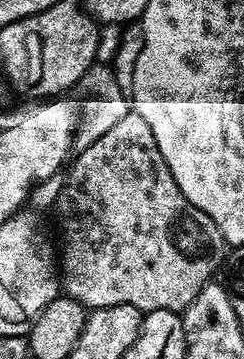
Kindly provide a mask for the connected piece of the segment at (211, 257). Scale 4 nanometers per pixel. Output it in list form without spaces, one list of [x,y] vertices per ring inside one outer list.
[[[130,111],[126,117],[119,119],[119,123],[115,123],[115,127],[111,127],[111,131],[107,131],[107,135],[95,139],[95,143],[91,143],[85,149],[80,150],[72,158],[68,169],[64,174],[64,177],[66,176],[65,182],[62,183],[61,190],[57,193],[57,221],[61,224],[59,285],[64,296],[78,301],[89,311],[102,309],[103,307],[115,307],[116,305],[130,305],[142,311],[151,309],[183,311],[195,300],[203,286],[210,284],[214,280],[213,272],[216,269],[218,272],[223,261],[221,248],[226,248],[227,242],[221,236],[219,227],[215,227],[213,220],[203,211],[199,211],[199,207],[195,207],[190,203],[183,195],[183,191],[179,191],[179,187],[175,183],[175,179],[171,175],[163,155],[155,143],[155,135],[151,135],[151,127],[147,127],[147,123],[143,123],[143,119],[139,114]]]

